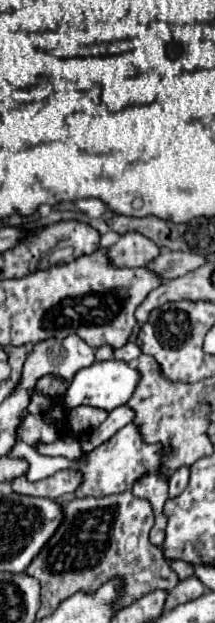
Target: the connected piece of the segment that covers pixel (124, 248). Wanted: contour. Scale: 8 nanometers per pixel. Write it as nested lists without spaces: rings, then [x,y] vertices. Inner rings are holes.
[[[131,231],[125,233],[119,243],[109,247],[109,259],[117,267],[145,267],[161,253],[159,245],[145,235]]]

